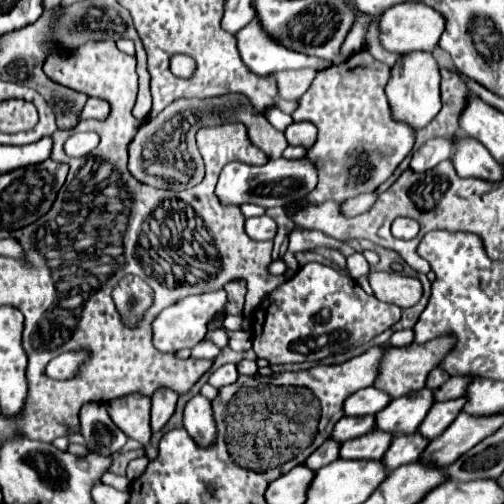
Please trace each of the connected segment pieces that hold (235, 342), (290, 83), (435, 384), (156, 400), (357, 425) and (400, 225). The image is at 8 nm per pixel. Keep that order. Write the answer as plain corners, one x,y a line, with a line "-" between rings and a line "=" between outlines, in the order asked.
218,312
216,316
214,316
214,324
216,324
216,328
220,328
220,330
224,330
226,334
228,334
228,346
234,350
234,352
244,352
244,350
248,350
248,348
252,348
252,336
250,336
250,332
232,332
232,330
228,330
226,326
224,326
224,312
=
314,68
270,74
270,78
276,80
278,90
280,90
280,94
282,94
284,98
288,98
288,96
292,96
292,98
302,96
302,94
308,90
308,86
310,86
310,82
314,80
314,76
316,76
316,70
314,70
=
434,368
434,370
428,374
426,388
436,390
436,388
440,388
440,384
444,384
444,380
448,380
448,374
446,374
442,368
=
160,388
160,392
152,394
152,432
162,430
168,418
174,414
176,408
176,392
172,388
=
358,416
358,418
340,418
332,430
332,440
346,442
352,438
358,438
362,434
368,434
374,426
374,416
=
396,218
392,222
392,234
400,240
412,240
418,234
418,224
410,218

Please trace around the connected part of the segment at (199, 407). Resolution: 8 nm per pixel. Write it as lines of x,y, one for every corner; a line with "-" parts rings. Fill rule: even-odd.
198,394
186,402
184,428
202,446
206,446
214,440
216,424
212,418
212,406
210,406
210,400
204,400
202,394

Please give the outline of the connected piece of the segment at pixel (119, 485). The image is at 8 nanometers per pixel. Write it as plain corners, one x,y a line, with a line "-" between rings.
106,472
100,478
100,482
112,486
120,491
128,491
131,481
126,476
117,475
111,472

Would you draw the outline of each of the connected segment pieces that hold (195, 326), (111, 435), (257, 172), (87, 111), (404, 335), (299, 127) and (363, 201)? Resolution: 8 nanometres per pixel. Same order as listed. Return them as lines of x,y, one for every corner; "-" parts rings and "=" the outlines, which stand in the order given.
218,290
218,292
210,292
210,294
198,294
198,296
188,296
180,302
176,302
176,306
164,308
156,320
152,322
152,332
158,332
152,336
154,346
160,352
176,352
182,348
194,348
206,334
206,324
212,320
212,316
224,308
226,304
226,292
=
84,404
80,410
80,432
86,448
104,456
118,452
128,440
110,420
104,404
=
268,160
264,166
252,166
242,162
230,162
224,166
218,184
216,196
220,204
256,204
262,208
284,206
288,202
302,200
316,186
316,166
310,160
=
90,98
82,110
82,118
98,118
98,120
104,120
108,118
108,112
110,112
110,104
106,100
100,100
100,98
=
400,330
400,332
394,332
392,336
390,336
390,346
408,346
410,342
412,342
412,338
414,338
414,332
412,330
=
294,122
284,130
284,136
290,146
310,148
316,142
316,126
310,122
=
362,194
362,196
356,196
354,200
346,200
342,206
340,206
340,214
342,216
358,216
362,212
366,212
372,204
376,202
376,194

